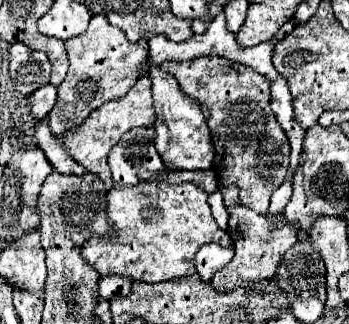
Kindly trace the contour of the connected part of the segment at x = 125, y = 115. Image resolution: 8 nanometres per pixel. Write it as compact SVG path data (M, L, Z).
M143 76L135 82L135 86L123 98L117 98L99 106L99 110L91 112L85 124L81 124L73 132L67 132L63 136L63 146L67 148L71 158L83 164L89 172L97 174L105 182L105 190L109 190L113 186L113 180L111 180L111 172L107 164L107 154L113 148L113 144L117 144L119 136L123 136L131 128L153 126L153 124L155 124L155 112L153 112L153 100L151 100L151 80L149 76Z

